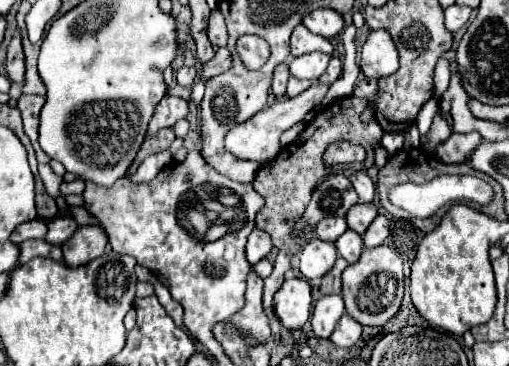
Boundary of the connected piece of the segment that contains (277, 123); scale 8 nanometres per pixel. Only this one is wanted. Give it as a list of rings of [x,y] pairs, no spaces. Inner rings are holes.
[[[314,83],[312,87],[308,87],[304,93],[300,93],[298,97],[284,97],[284,99],[278,99],[276,103],[272,103],[270,107],[264,107],[262,111],[258,111],[254,117],[250,117],[248,121],[244,123],[238,123],[234,125],[226,137],[224,137],[224,145],[226,149],[236,155],[238,159],[248,159],[248,161],[258,161],[258,163],[266,163],[268,159],[272,159],[274,155],[278,155],[278,151],[282,149],[280,147],[280,135],[290,129],[292,125],[300,123],[306,113],[314,111],[318,107],[318,103],[322,103],[324,95],[326,95],[326,89],[330,85],[328,83]]]

